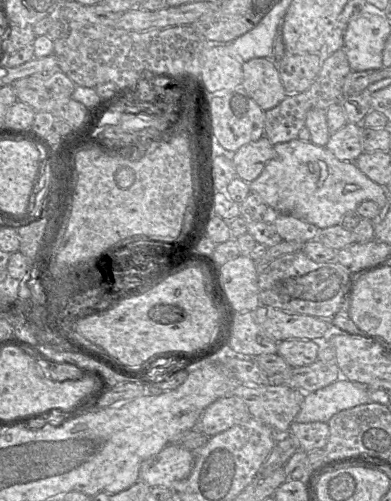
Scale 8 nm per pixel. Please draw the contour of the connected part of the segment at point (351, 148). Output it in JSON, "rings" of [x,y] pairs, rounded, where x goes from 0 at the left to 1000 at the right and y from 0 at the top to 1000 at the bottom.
{"rings":[[[887,246],[844,269],[831,295],[872,321],[905,323],[928,305],[923,265],[923,248]]]}

